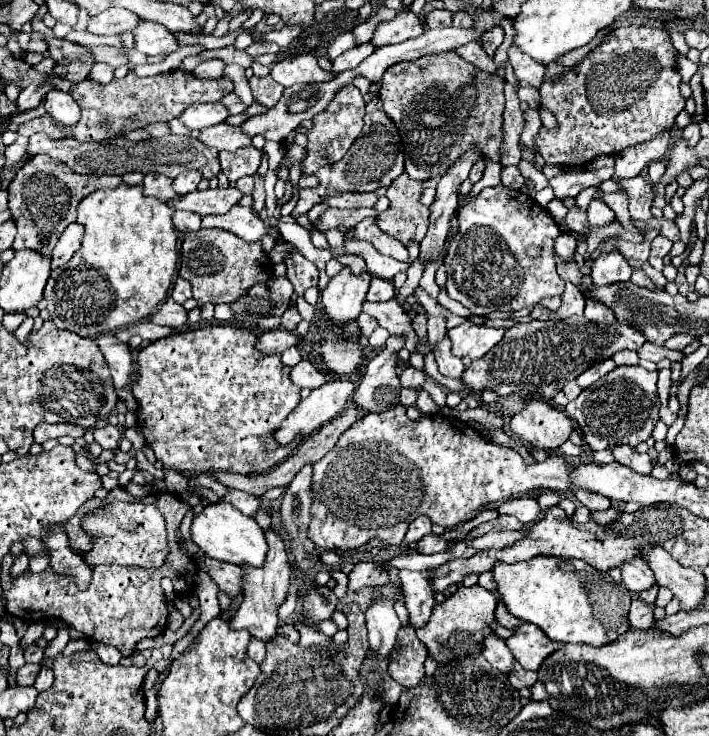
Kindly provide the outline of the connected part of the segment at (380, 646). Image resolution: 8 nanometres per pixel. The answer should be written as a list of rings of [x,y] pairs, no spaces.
[[[382,595],[374,597],[372,605],[366,609],[366,629],[368,629],[370,649],[380,659],[390,655],[400,627],[402,623],[398,615],[394,613],[394,601],[384,599]]]

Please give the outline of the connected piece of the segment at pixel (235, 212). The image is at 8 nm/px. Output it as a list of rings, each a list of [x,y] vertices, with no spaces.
[[[240,205],[232,207],[224,215],[206,215],[202,219],[202,227],[226,229],[226,231],[242,237],[248,243],[260,241],[262,237],[268,235],[268,225],[260,219],[260,215],[254,209],[240,207]]]

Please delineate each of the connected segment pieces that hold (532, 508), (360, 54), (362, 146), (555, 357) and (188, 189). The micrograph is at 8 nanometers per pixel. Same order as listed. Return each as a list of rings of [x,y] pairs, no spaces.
[[[518,497],[518,499],[508,499],[498,507],[498,513],[506,513],[506,515],[514,515],[520,521],[524,521],[526,525],[536,523],[540,517],[540,505],[534,497]]]
[[[364,43],[364,45],[358,45],[346,53],[342,53],[340,57],[336,57],[332,61],[332,73],[342,73],[346,69],[354,69],[356,65],[360,65],[376,47],[372,43]]]
[[[368,109],[360,137],[352,143],[344,159],[340,159],[334,165],[326,165],[318,171],[320,179],[318,187],[300,189],[298,205],[292,211],[292,217],[308,213],[316,203],[320,203],[328,195],[338,195],[346,191],[376,191],[380,187],[388,187],[402,173],[404,173],[404,149],[396,125],[392,125],[392,119],[382,109]]]
[[[570,317],[564,321],[516,323],[506,331],[502,341],[492,351],[472,361],[460,381],[470,391],[490,389],[498,395],[530,391],[544,399],[552,399],[568,381],[576,379],[580,373],[584,373],[584,369],[596,365],[596,361],[610,359],[622,349],[638,351],[644,343],[646,337],[634,325],[624,325],[620,321],[598,325],[586,317]]]
[[[188,169],[188,171],[180,173],[180,175],[174,179],[174,191],[182,193],[182,195],[192,193],[192,191],[196,191],[196,187],[198,187],[200,181],[202,181],[202,173],[196,173],[196,171]]]

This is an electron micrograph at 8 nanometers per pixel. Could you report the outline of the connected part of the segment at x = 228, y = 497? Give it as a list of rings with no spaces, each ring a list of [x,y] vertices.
[[[228,489],[228,493],[224,495],[224,501],[232,503],[236,509],[240,509],[244,515],[254,515],[260,507],[260,499],[246,493],[246,491],[238,491],[238,489]]]

